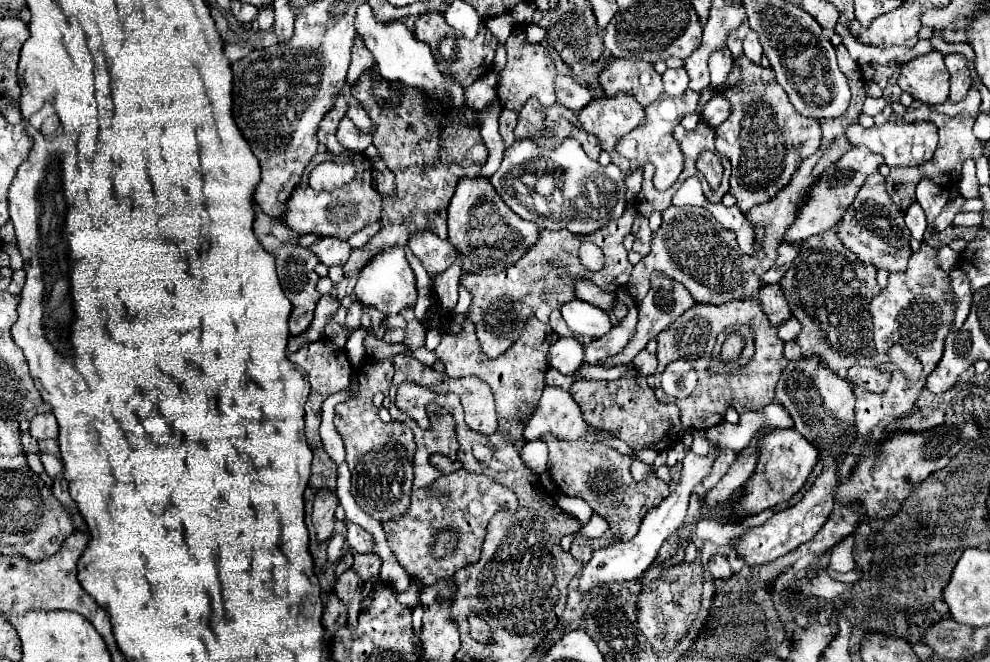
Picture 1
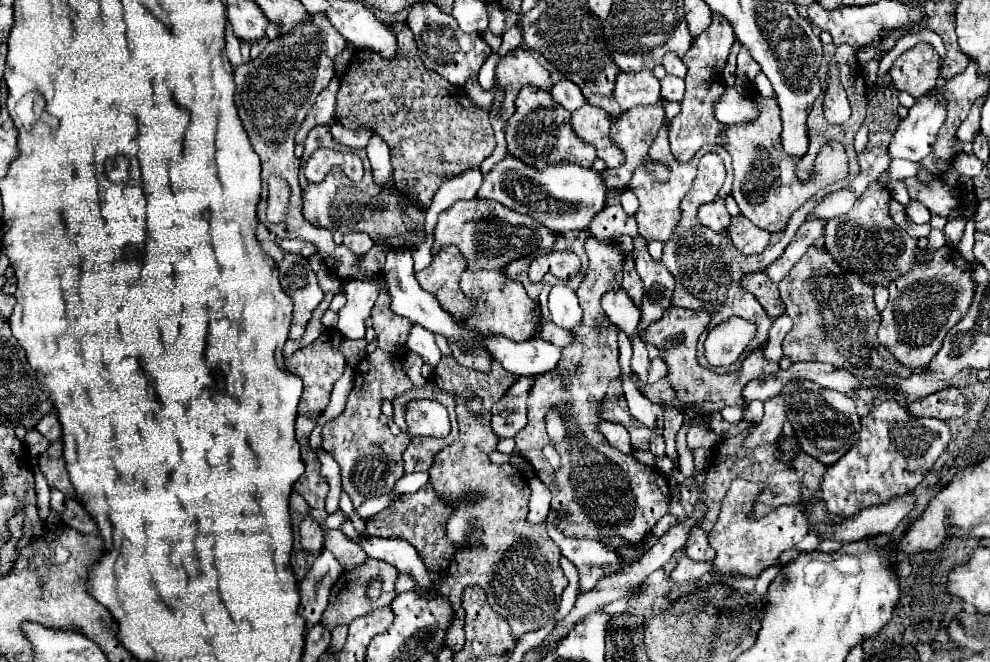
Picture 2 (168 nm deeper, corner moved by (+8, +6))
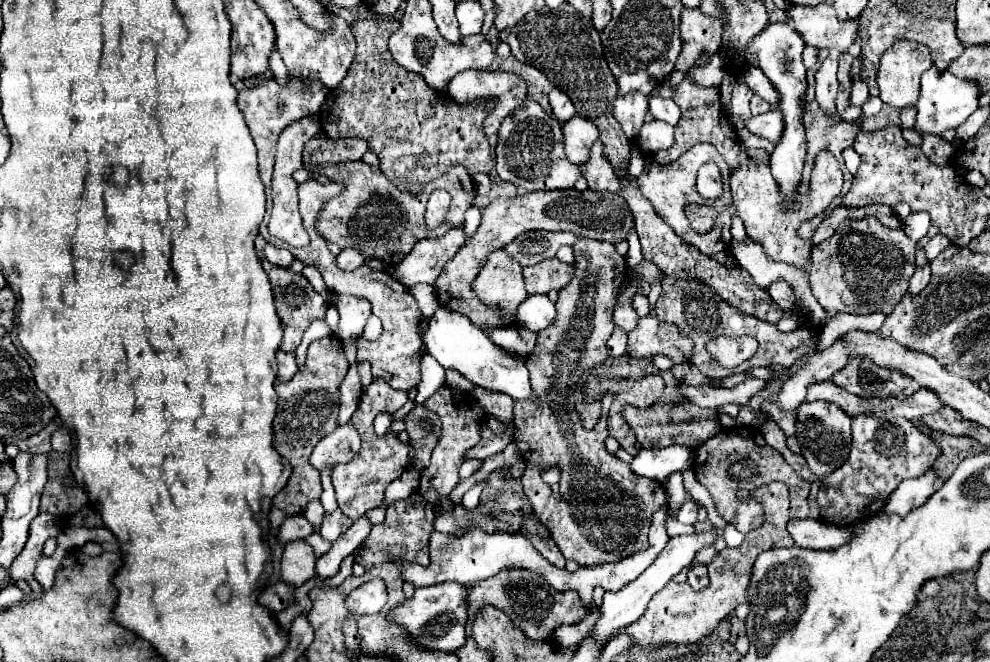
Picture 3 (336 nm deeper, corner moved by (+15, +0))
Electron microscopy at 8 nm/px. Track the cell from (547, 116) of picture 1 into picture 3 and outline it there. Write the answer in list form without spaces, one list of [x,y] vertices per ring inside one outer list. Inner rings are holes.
[[[524,101],[508,119],[504,119],[498,131],[496,145],[496,173],[500,179],[510,181],[524,191],[536,189],[572,189],[580,177],[580,169],[572,165],[564,155],[564,139],[560,123],[548,115],[536,101]]]

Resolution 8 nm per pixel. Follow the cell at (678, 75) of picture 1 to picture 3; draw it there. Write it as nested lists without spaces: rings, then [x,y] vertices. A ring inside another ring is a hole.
[[[658,95],[650,99],[650,113],[654,115],[654,119],[666,121],[670,125],[676,125],[680,119],[680,107],[672,99],[662,99]]]

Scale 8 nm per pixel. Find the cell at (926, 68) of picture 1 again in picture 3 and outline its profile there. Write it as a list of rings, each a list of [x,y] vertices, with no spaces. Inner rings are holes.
[[[898,41],[894,43],[890,49],[884,51],[882,59],[880,59],[880,69],[878,69],[878,87],[880,87],[880,99],[886,105],[904,109],[910,105],[918,103],[920,97],[920,75],[932,67],[932,59],[930,59],[930,51],[924,49],[920,43],[912,43],[912,41]]]

